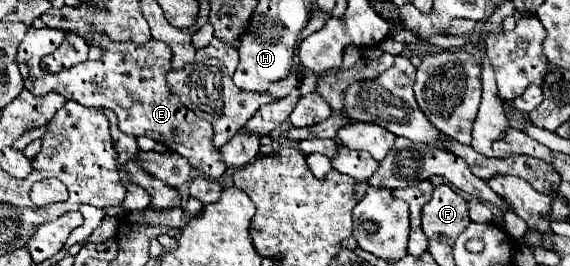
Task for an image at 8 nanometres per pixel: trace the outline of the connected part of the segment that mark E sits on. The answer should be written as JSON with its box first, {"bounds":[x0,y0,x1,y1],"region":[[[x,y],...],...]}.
{"bounds":[18,27,226,179],"region":[[[30,27],[24,41],[18,45],[18,67],[24,77],[26,89],[34,95],[46,95],[50,91],[58,91],[66,99],[74,99],[82,105],[90,107],[106,107],[118,115],[118,125],[124,133],[134,137],[150,137],[156,143],[162,143],[170,151],[186,157],[190,165],[210,179],[220,179],[226,171],[222,163],[220,151],[212,147],[210,139],[214,135],[210,123],[198,119],[194,111],[186,109],[178,97],[174,97],[166,87],[166,73],[170,67],[170,49],[156,39],[148,43],[118,43],[108,39],[106,35],[94,35],[90,39],[92,45],[100,45],[104,55],[100,61],[84,61],[82,65],[74,67],[74,71],[60,71],[60,73],[44,73],[41,68],[43,56],[54,52],[64,37],[64,31],[58,29],[34,29]]]}

